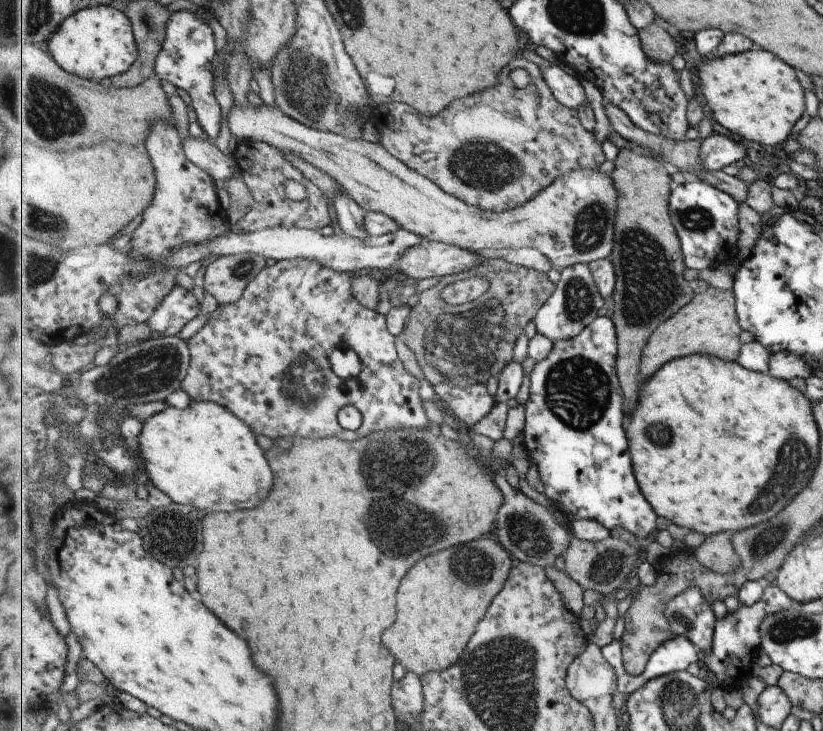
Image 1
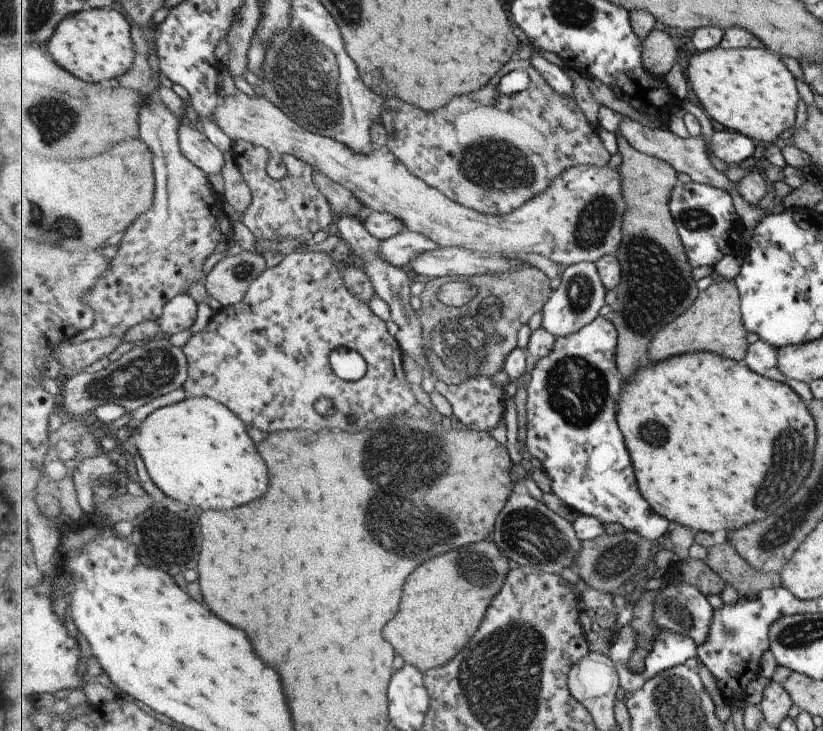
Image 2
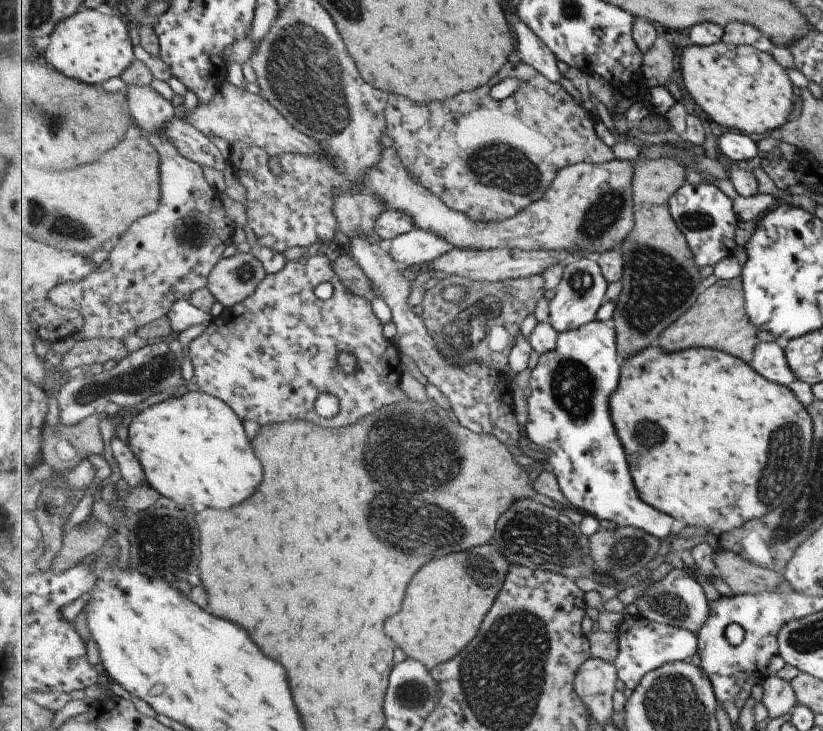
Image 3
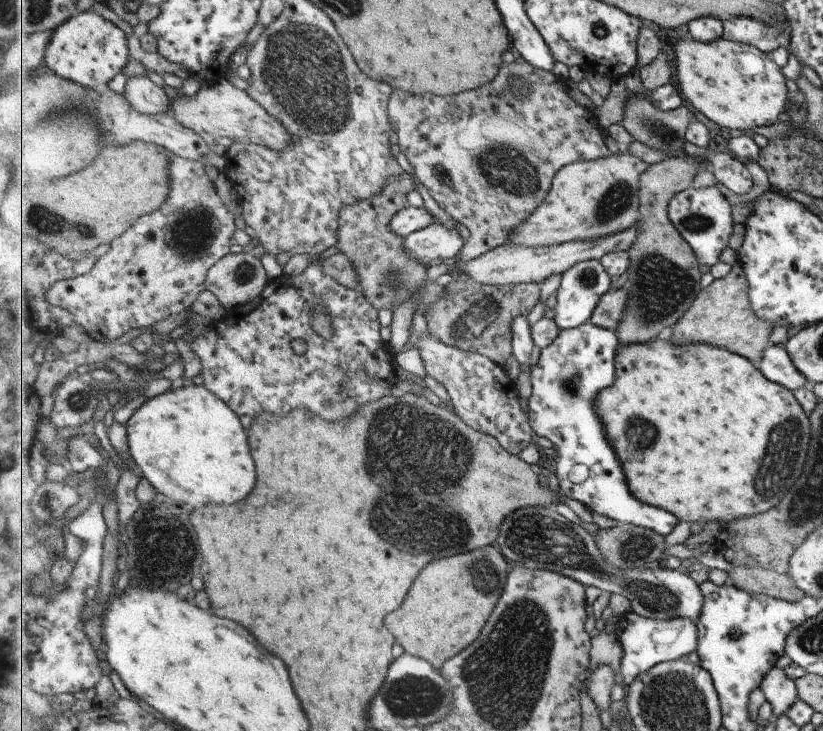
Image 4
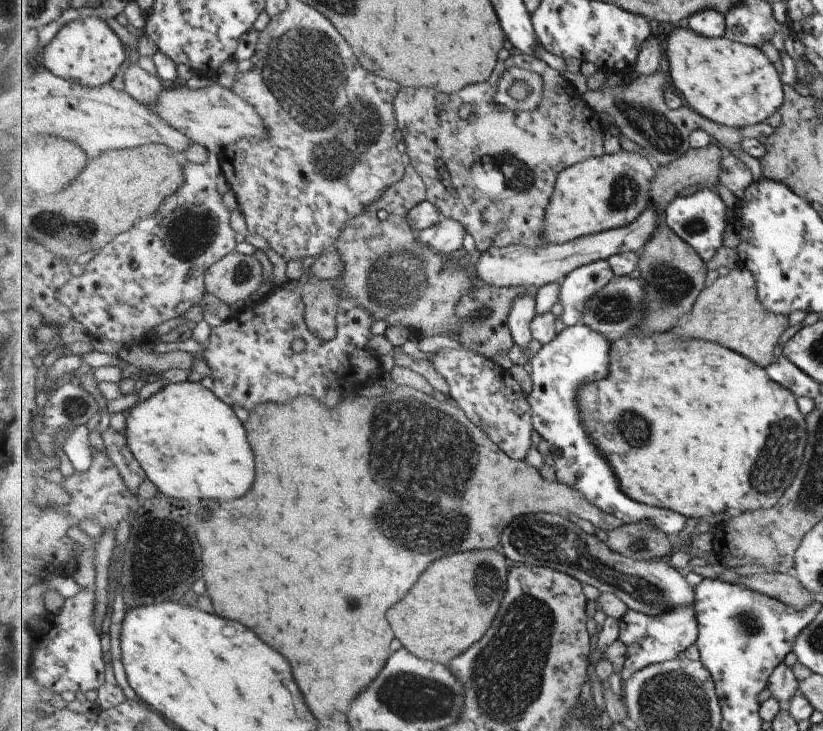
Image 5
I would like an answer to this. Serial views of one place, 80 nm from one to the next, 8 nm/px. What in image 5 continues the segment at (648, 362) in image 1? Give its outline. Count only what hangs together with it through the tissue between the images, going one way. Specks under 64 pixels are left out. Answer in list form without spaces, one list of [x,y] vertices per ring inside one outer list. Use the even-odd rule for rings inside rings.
[[[742,265],[719,278],[702,290],[694,310],[678,326],[679,335],[722,344],[766,369],[775,360],[779,337],[787,329],[788,316],[773,314],[759,302],[758,279]]]

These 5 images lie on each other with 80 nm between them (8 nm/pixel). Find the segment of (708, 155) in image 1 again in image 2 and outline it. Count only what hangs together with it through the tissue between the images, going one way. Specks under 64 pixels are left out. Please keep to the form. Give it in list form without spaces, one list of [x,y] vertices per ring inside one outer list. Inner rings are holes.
[[[718,131],[711,137],[710,150],[727,165],[737,165],[755,154],[755,143],[751,137],[737,131]]]

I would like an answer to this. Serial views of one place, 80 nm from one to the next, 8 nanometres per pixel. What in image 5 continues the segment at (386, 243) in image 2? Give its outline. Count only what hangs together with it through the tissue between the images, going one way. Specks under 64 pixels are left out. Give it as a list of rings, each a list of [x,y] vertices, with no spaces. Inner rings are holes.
[[[444,219],[419,234],[420,243],[441,255],[462,253],[466,227],[454,219]]]

